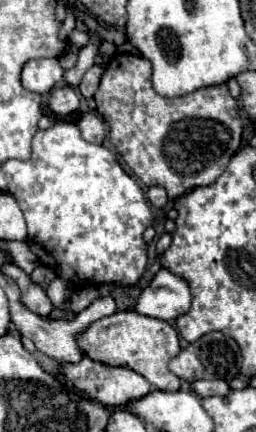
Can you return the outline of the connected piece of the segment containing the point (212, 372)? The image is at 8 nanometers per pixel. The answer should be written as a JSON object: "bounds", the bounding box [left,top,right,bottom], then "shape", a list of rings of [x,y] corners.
{"bounds":[170,331,240,381],"shape":[[[220,331],[206,333],[184,347],[172,361],[170,371],[182,381],[192,379],[234,379],[240,373],[240,349],[234,339]]]}

